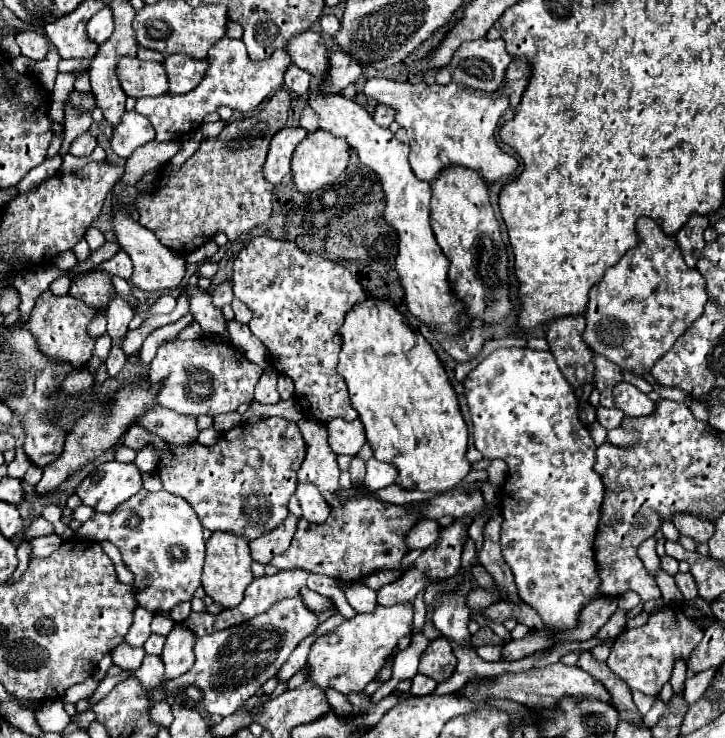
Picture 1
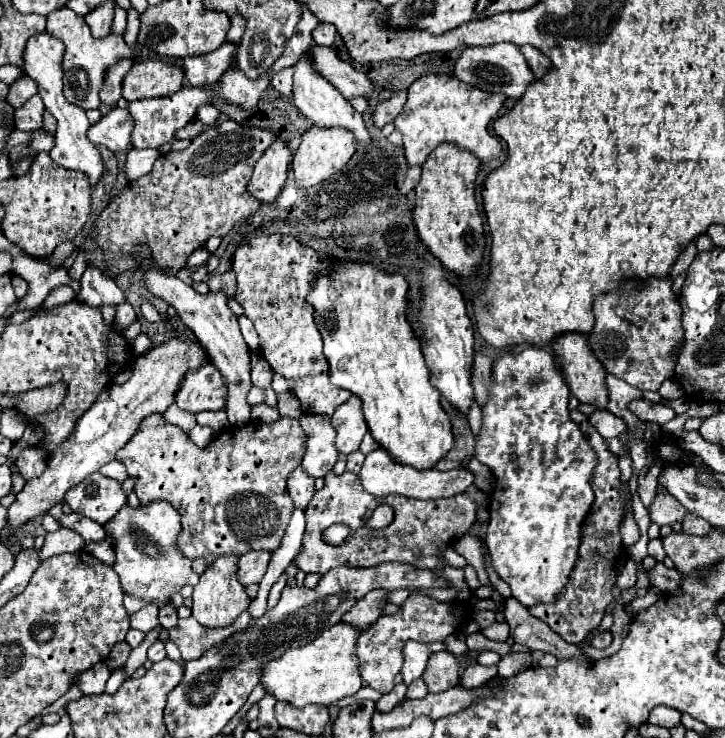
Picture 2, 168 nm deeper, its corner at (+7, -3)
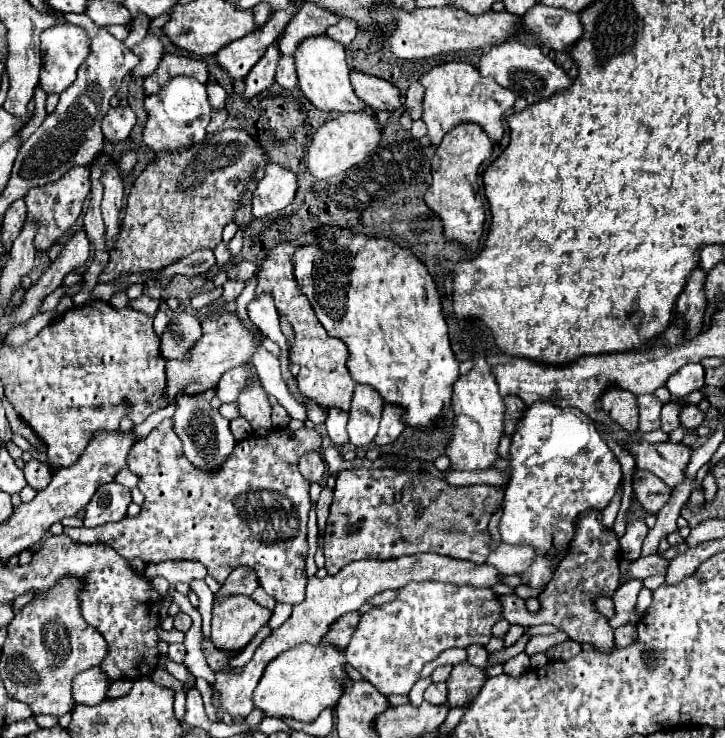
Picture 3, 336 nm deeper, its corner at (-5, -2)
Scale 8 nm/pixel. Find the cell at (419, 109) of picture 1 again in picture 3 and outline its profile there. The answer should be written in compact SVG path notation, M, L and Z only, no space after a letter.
M448 62L434 66L420 78L420 84L426 88L422 98L422 122L428 128L426 136L430 138L432 146L438 146L446 132L466 122L482 126L482 130L492 142L502 140L504 134L502 114L514 106L516 102L514 92L502 88L490 78L482 78L480 72L466 62Z

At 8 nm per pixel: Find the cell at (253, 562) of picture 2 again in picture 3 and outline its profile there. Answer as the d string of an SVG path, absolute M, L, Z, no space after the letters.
M234 568L216 596L228 596L228 594L250 596L258 586L260 584L256 584L256 572L252 572L252 568Z

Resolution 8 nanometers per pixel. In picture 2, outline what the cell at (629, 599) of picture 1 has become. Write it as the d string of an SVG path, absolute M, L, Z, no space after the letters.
M628 559L626 565L624 565L624 569L622 569L622 573L618 575L618 581L616 581L618 587L634 587L636 581L638 581L636 573L638 573L638 565L636 565L636 561Z

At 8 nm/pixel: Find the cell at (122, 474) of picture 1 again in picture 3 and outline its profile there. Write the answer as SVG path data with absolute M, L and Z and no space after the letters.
M108 482L100 486L92 500L86 504L84 526L100 526L106 522L120 522L126 516L126 508L132 502L130 490L118 482Z

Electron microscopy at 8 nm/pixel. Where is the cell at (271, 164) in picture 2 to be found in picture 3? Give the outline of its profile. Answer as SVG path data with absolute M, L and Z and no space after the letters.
M268 164L252 196L252 214L260 218L286 208L294 200L296 190L298 190L296 172L280 164Z

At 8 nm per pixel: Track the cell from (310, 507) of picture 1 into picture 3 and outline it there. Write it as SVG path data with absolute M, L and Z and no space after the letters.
M308 452L300 458L300 474L308 480L308 482L322 482L324 476L324 460L320 452Z

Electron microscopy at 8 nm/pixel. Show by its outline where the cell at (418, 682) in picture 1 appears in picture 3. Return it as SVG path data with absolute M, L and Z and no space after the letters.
M432 682L424 692L424 700L432 702L432 704L444 704L446 702L446 684L444 682Z

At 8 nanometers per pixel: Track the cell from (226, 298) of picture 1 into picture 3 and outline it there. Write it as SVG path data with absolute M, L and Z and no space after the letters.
M238 262L228 268L228 276L232 280L244 280L248 282L256 274L256 262Z

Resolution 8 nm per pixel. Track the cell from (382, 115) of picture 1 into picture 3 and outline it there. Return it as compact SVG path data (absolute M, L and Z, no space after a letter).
M414 82L408 92L406 92L406 100L404 100L404 110L412 116L412 120L418 120L422 110L420 110L420 102L422 102L422 94L424 94L424 88L420 82Z

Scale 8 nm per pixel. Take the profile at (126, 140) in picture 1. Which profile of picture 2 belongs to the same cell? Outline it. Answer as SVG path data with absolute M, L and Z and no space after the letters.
M112 107L98 123L94 123L87 131L87 137L94 145L104 145L110 151L126 151L130 149L130 133L132 133L132 115L128 109Z

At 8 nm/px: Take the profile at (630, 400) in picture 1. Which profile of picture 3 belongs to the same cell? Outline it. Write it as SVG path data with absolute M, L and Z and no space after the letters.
M688 404L688 406L684 406L682 412L680 412L680 424L682 424L684 428L698 428L698 426L702 424L702 420L704 420L704 412L700 412L698 406Z

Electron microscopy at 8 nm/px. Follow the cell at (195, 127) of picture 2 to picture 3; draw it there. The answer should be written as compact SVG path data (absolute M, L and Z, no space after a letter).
M221 109L217 112L212 112L211 114L211 120L209 125L207 126L207 133L215 133L218 132L218 130L222 129L222 126L225 122L225 120L228 117L228 112L226 109Z

